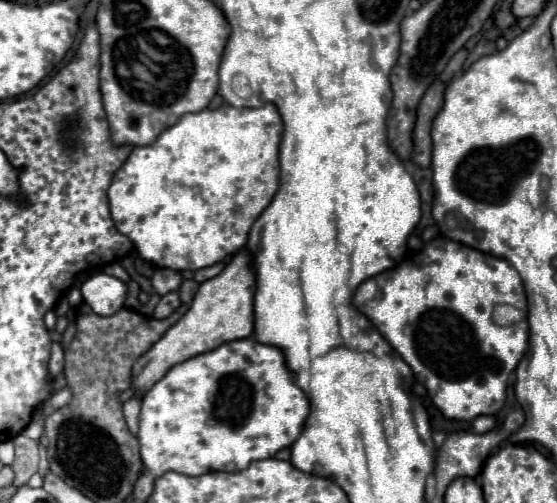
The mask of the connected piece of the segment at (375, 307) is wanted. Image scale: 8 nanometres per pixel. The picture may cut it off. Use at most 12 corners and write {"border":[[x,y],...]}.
{"border":[[440,237],[354,305],[434,405],[496,415],[528,349],[522,279]]}

